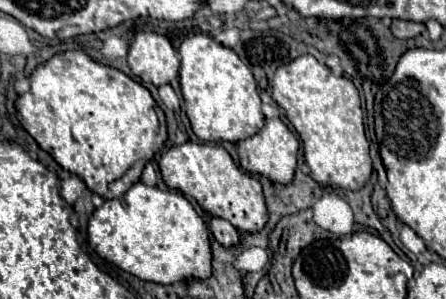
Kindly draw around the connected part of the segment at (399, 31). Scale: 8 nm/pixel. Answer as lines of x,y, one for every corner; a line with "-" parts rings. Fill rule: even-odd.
393,19
391,31
397,39
413,39
425,31
425,23
415,23
415,21
403,21
403,19

